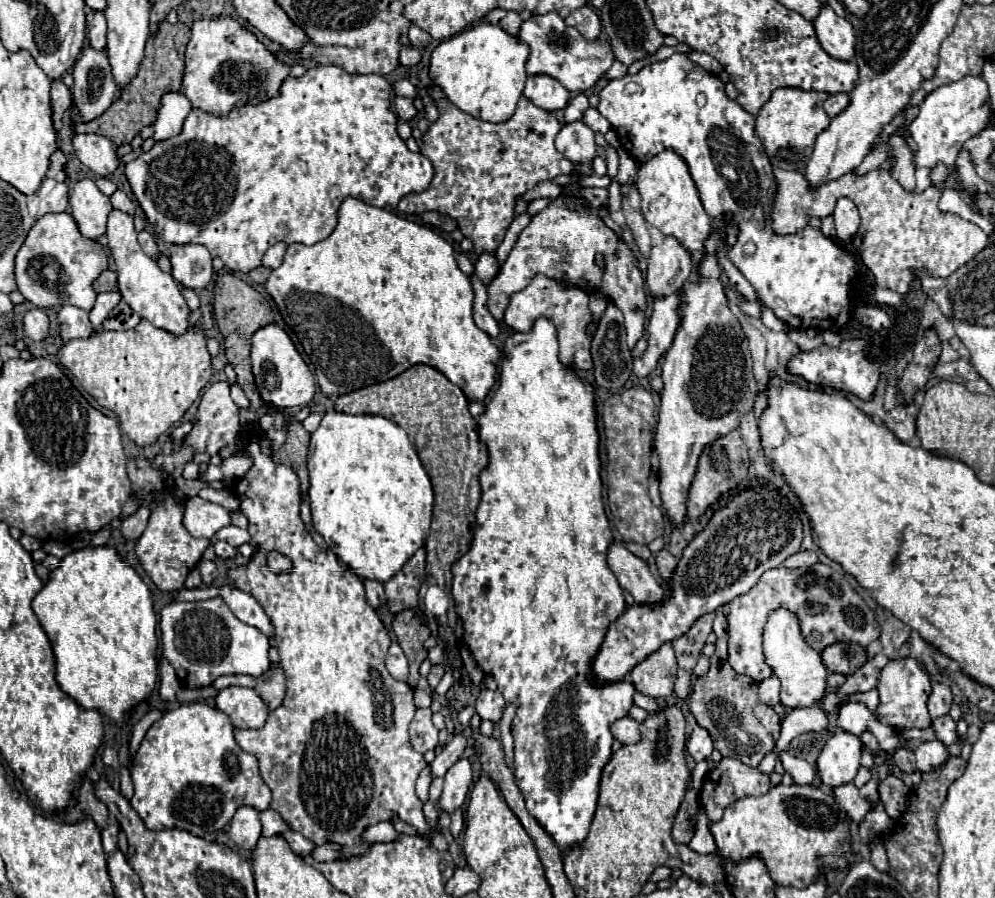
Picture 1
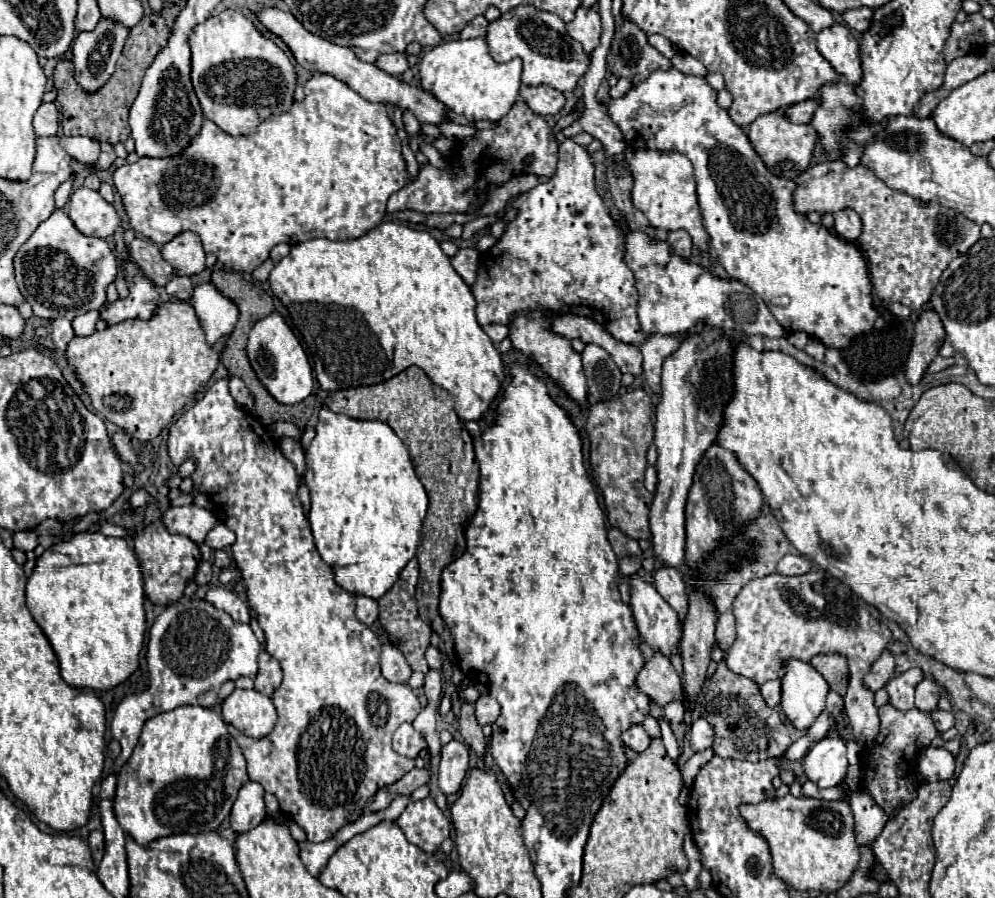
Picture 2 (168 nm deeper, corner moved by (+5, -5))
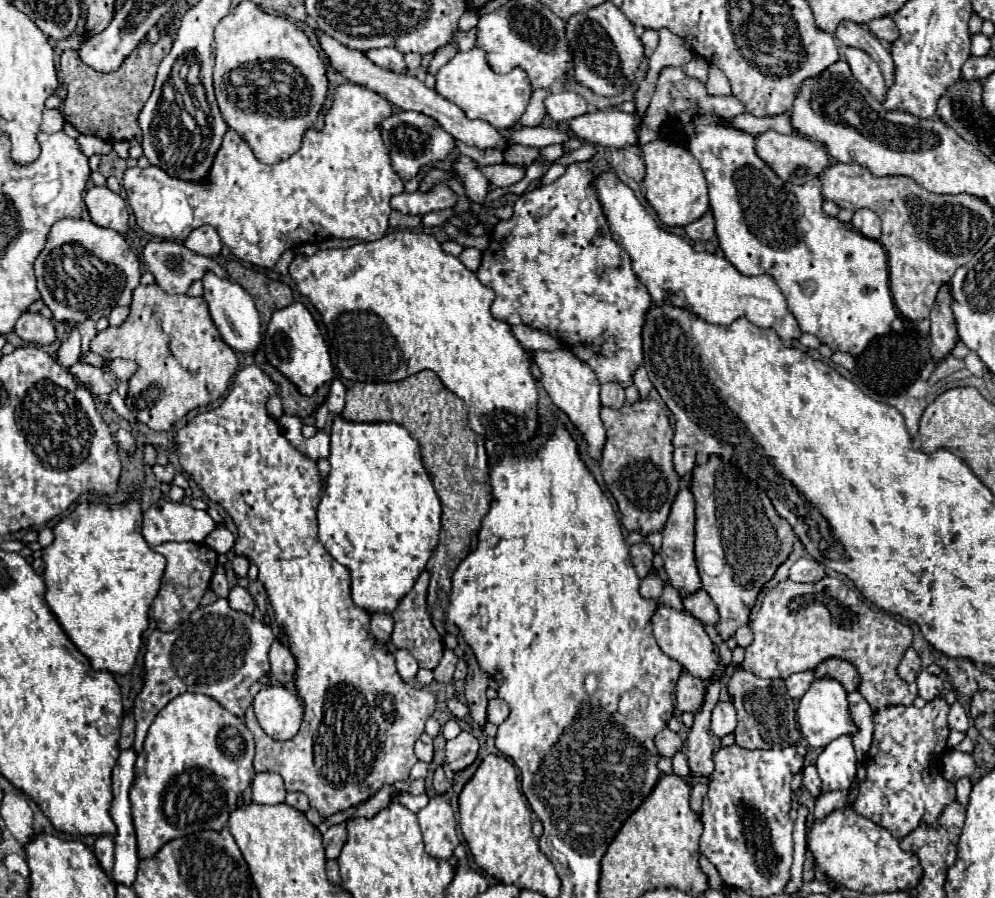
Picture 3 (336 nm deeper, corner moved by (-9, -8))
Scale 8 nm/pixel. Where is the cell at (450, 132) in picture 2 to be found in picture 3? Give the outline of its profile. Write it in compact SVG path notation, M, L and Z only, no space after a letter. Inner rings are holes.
M524 127L520 131L500 131L508 141L514 141L518 145L530 145L530 147L548 147L552 143L564 143L570 135L564 131L544 129L544 127Z

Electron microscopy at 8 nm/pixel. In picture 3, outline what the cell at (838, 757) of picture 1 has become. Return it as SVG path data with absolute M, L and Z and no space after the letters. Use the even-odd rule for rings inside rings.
M842 735L826 745L816 759L816 767L822 779L822 793L848 789L856 777L856 755L852 739Z

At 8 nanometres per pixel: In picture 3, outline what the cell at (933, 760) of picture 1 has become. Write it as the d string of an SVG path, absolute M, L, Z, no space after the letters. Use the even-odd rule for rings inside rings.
M948 751L942 759L942 777L950 783L956 783L962 777L970 777L974 773L976 765L970 753L962 753L962 751Z

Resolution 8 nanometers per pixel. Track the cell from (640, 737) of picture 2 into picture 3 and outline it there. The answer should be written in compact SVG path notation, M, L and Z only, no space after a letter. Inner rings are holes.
M666 727L666 729L662 729L656 735L656 747L658 747L658 753L660 755L674 757L682 749L682 735L680 733L674 733L674 731L670 731Z

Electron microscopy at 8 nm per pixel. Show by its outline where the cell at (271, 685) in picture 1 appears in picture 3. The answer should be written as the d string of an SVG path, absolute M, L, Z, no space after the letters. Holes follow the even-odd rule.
M274 641L270 647L270 665L272 665L272 677L282 685L288 683L296 671L294 655L280 641Z

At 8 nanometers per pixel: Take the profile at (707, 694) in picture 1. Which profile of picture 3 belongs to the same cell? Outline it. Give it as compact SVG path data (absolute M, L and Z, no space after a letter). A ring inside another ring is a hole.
M738 669L730 677L728 693L732 695L732 703L738 711L738 727L736 727L734 735L736 735L736 743L740 747L746 747L746 749L772 749L776 745L778 749L782 749L782 747L794 745L800 739L800 731L796 729L796 705L794 705L794 699L786 693L784 679L762 679L762 677L756 677L754 673Z

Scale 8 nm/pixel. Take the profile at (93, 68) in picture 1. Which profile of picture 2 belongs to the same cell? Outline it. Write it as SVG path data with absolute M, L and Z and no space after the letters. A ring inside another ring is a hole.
M106 18L100 20L100 24L96 26L96 30L92 30L92 32L80 32L74 38L74 42L72 42L72 54L74 54L72 62L76 66L74 78L76 78L76 82L80 84L80 88L86 94L98 92L110 80L110 76L116 70L116 60L122 54L126 38L128 38L128 30L124 26L118 26L116 22L106 22Z

